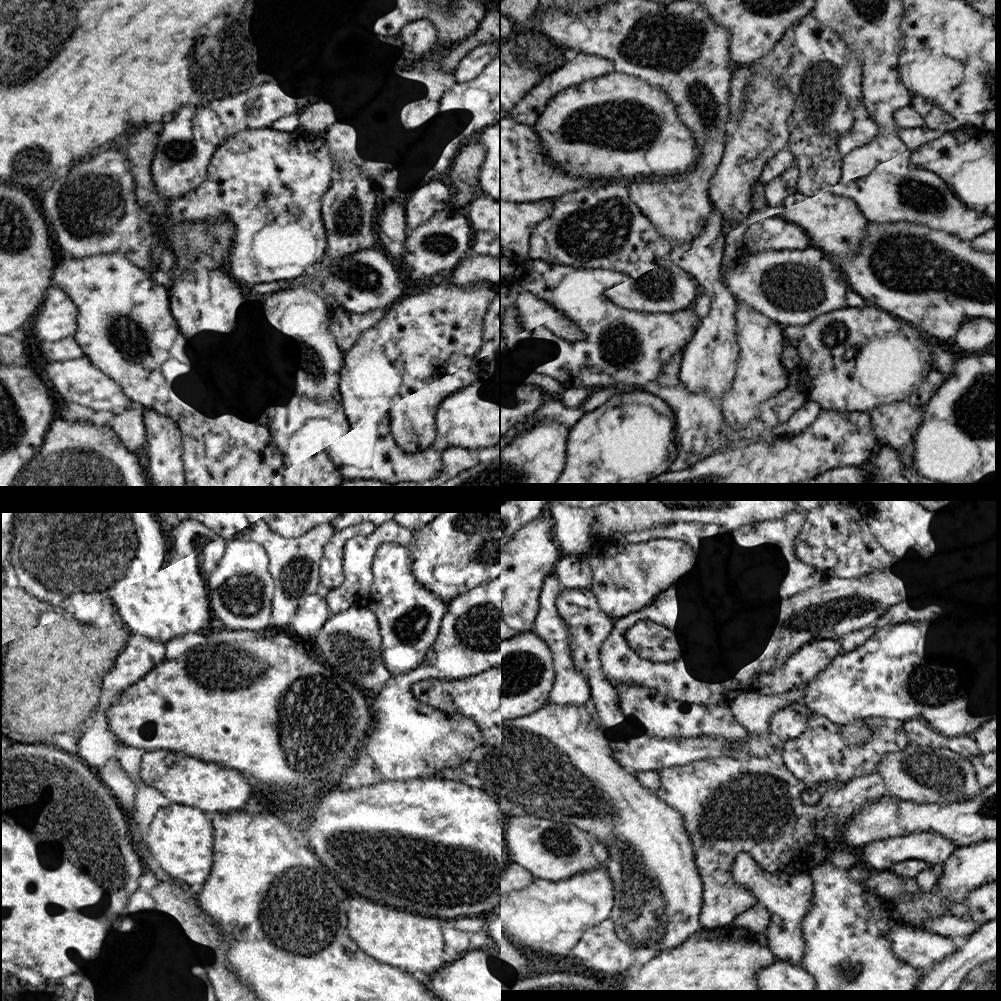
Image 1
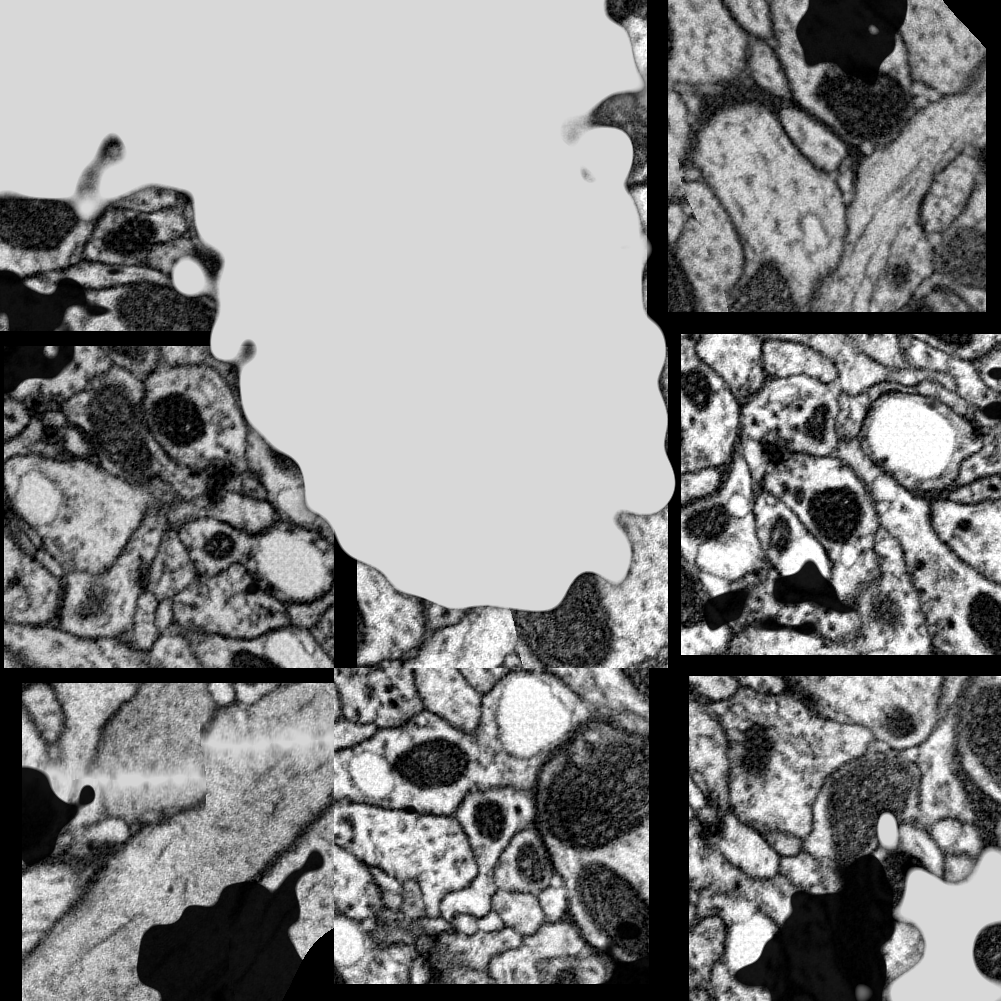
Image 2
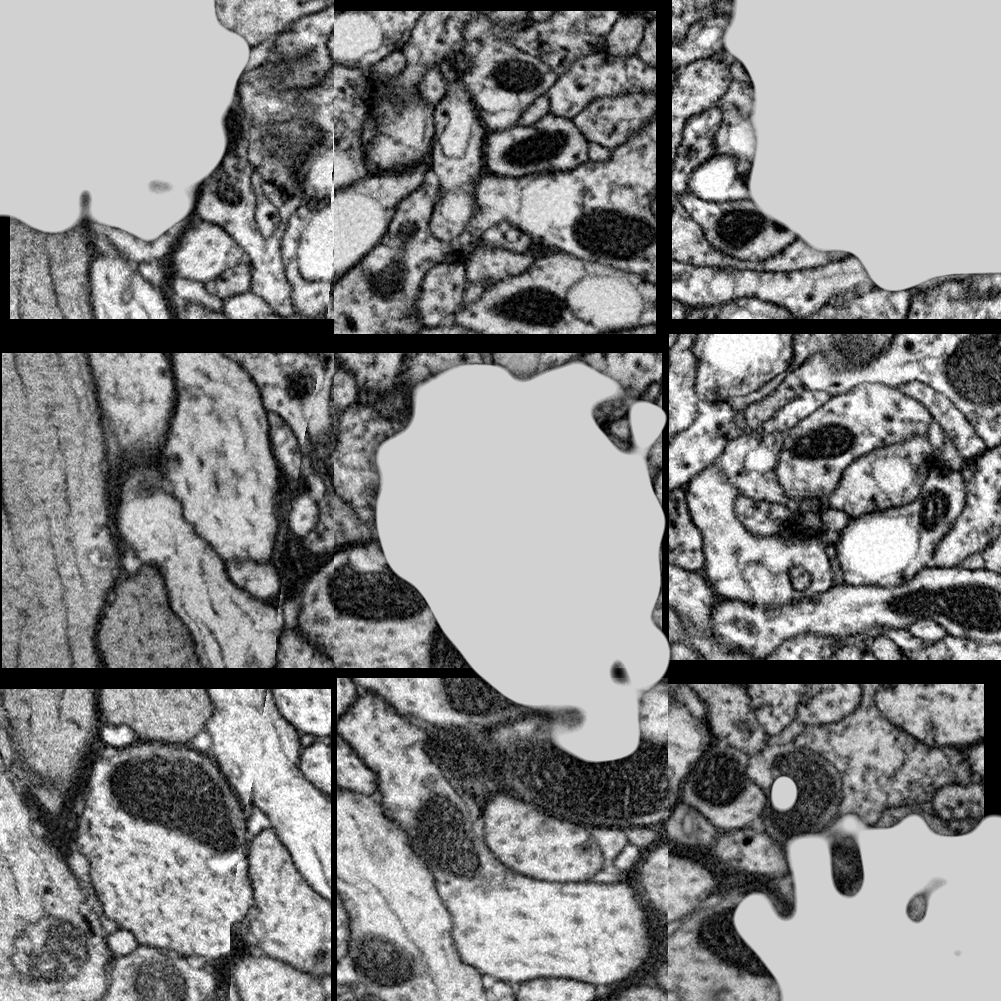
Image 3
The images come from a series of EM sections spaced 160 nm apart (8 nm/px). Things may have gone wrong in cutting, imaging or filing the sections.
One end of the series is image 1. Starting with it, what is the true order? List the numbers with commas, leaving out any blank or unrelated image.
1, 2, 3

